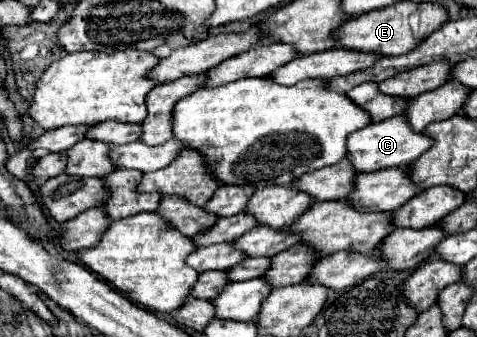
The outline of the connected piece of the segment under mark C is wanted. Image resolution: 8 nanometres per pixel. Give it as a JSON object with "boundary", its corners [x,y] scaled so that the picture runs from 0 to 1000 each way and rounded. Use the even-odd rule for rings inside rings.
{"boundary":[[[824,344],[820,356],[803,356],[803,368],[769,368],[765,380],[732,398],[723,469],[736,481],[744,510],[786,510],[786,504],[803,504],[803,499],[849,499],[866,475],[874,475],[899,433],[904,433],[904,409],[887,404],[883,392],[866,392],[862,374],[853,368],[853,356],[845,356],[845,344]]]}

